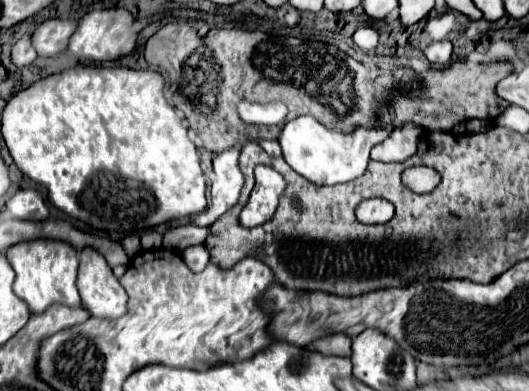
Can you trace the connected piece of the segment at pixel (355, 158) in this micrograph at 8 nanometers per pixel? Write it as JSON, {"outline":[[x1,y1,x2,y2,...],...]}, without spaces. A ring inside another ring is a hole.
{"outline":[[297,116,295,120,289,120,283,126,279,144,283,148,283,158,297,174,301,174,303,178,307,178,313,184,331,186,331,184,349,182,349,180,359,178,359,174,363,174,363,170,367,168,369,150,375,144,389,138,389,134,395,128,405,128,405,126,417,126,417,124,403,122,401,126,391,126,391,124,389,126,367,126,367,128,357,128,351,134,341,134,341,132,333,132,333,130,325,128,313,116]]}

